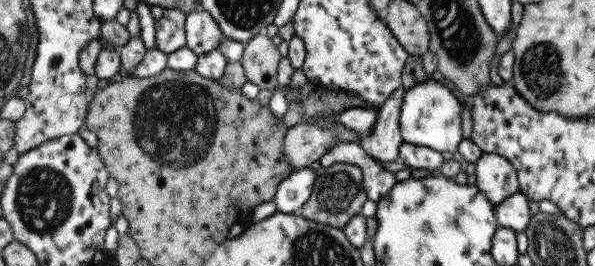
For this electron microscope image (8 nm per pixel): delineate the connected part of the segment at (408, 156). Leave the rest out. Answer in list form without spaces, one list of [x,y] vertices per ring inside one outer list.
[[[405,142],[401,145],[400,150],[400,158],[408,168],[424,168],[427,173],[434,168],[441,168],[448,156],[455,161],[463,160],[463,156],[459,151],[446,155],[432,148]]]

